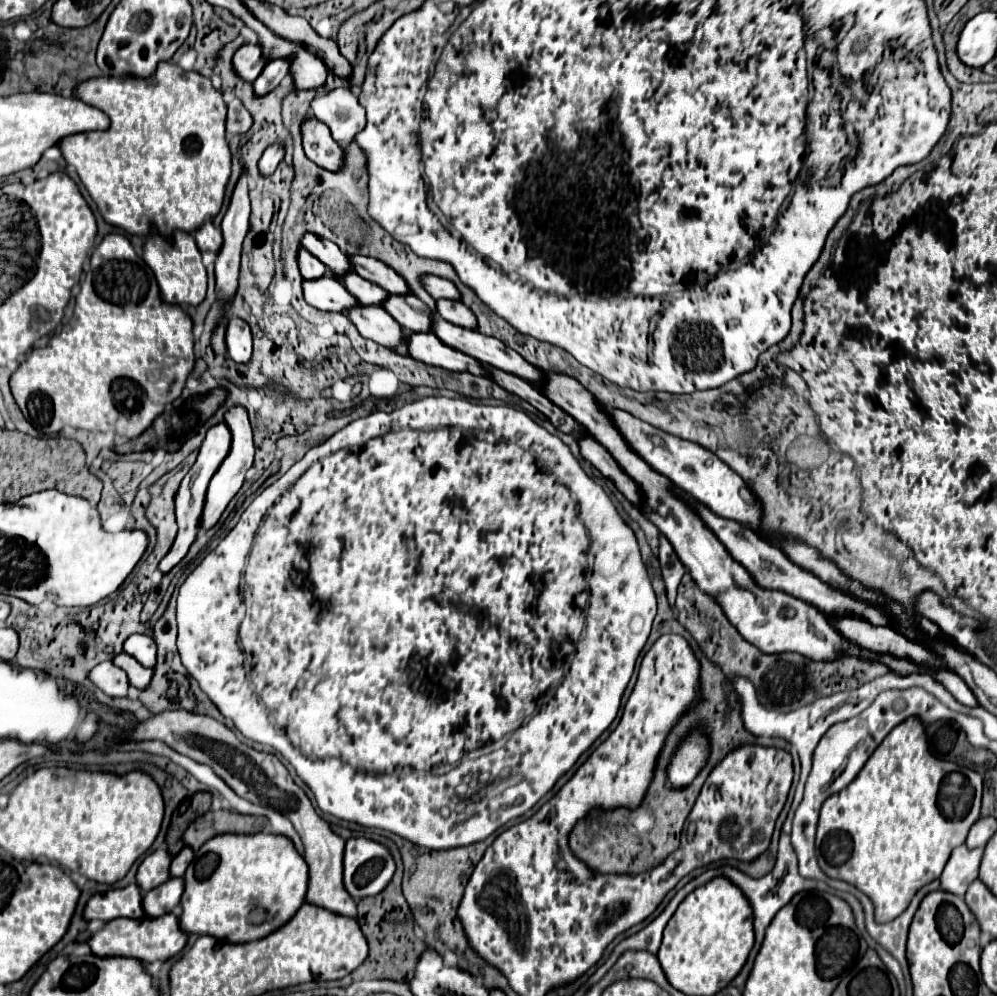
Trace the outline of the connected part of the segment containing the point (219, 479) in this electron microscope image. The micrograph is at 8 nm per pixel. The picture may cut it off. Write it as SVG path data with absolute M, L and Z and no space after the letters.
M239 404L229 408L225 412L225 424L231 430L231 450L229 450L227 458L223 460L223 464L219 466L219 470L215 472L215 476L209 482L209 488L207 488L207 494L205 494L203 512L201 512L201 524L199 524L201 530L209 530L209 528L213 528L217 524L217 520L223 514L223 510L231 502L231 498L239 492L239 488L241 488L241 484L245 480L245 472L253 464L253 450L255 448L253 448L253 430L251 430L251 424L249 424L249 418L247 418L247 410L243 406L239 406Z

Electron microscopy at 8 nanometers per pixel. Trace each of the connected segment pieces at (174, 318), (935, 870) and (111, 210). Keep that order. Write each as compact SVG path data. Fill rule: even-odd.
M107 234L93 250L89 266L91 272L75 298L73 318L63 324L59 334L49 338L47 346L33 348L29 358L19 364L11 376L11 392L25 420L35 424L41 434L55 434L67 424L95 432L113 430L119 438L129 440L149 428L165 404L179 398L195 366L193 322L179 306L161 302L151 268L135 254L123 234Z
M907 718L889 732L889 738L873 752L861 774L821 806L815 838L817 862L829 878L853 884L871 898L875 922L891 922L907 910L917 890L941 876L951 850L965 842L969 828L979 820L981 788L979 772L931 756L921 722Z
M161 62L153 78L93 78L79 84L75 96L103 110L111 120L105 132L73 134L59 142L63 158L75 166L107 224L143 238L153 228L171 240L175 230L195 232L207 218L211 220L219 214L231 176L231 152L225 140L227 104L221 90L207 76L187 72L173 62Z

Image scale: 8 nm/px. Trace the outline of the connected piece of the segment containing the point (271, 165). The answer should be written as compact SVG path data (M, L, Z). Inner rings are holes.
M271 144L271 146L263 152L263 158L259 160L259 170L261 170L261 174L269 176L269 174L277 168L277 164L283 160L283 156L285 156L283 146L279 146L279 144Z

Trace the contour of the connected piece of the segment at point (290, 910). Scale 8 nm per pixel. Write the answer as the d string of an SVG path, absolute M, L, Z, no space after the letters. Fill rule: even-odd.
M259 832L259 834L249 834L249 836L219 834L219 836L211 838L209 842L205 842L195 852L195 858L187 868L183 882L185 882L185 892L181 896L183 912L179 916L181 930L191 932L191 934L215 936L217 940L225 940L231 944L243 944L243 942L265 938L291 920L291 916L301 908L301 904L305 900L309 874L307 874L305 860L301 858L301 854L297 854L297 850L293 850L293 842L289 842L289 838L279 838L269 832ZM257 906L265 910L265 914L267 914L265 922L273 930L255 930L253 926L249 926L247 916Z

